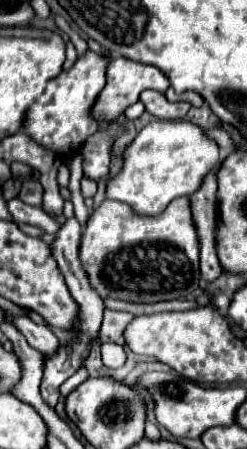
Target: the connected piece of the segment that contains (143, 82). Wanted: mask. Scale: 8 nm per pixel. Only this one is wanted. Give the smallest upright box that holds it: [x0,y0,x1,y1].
[93,58,169,120]

